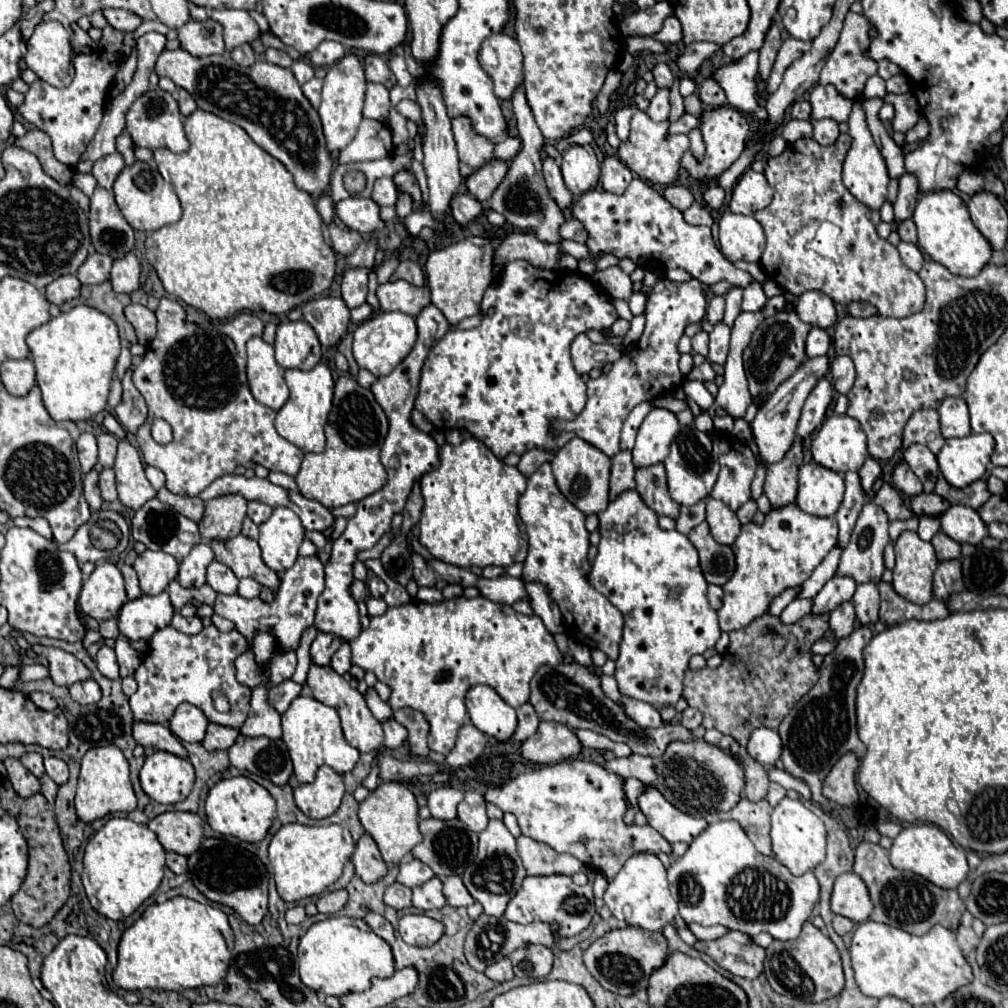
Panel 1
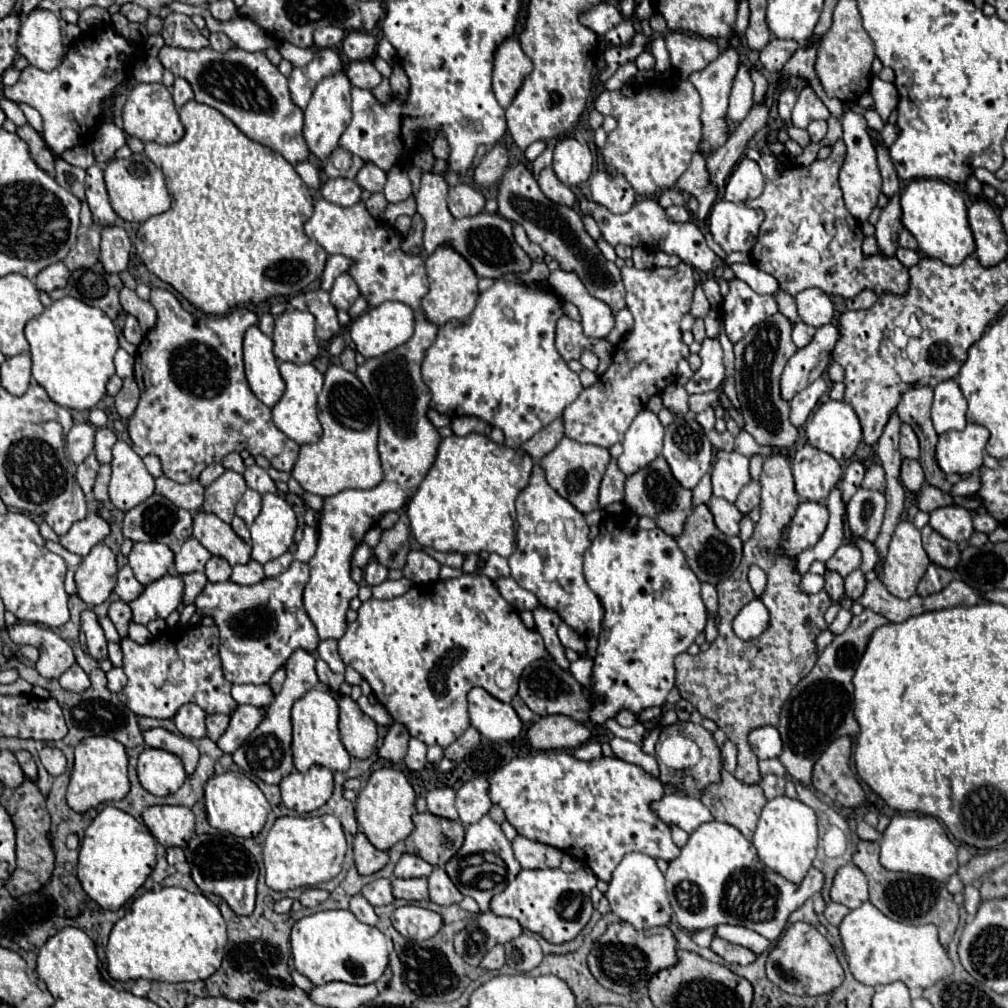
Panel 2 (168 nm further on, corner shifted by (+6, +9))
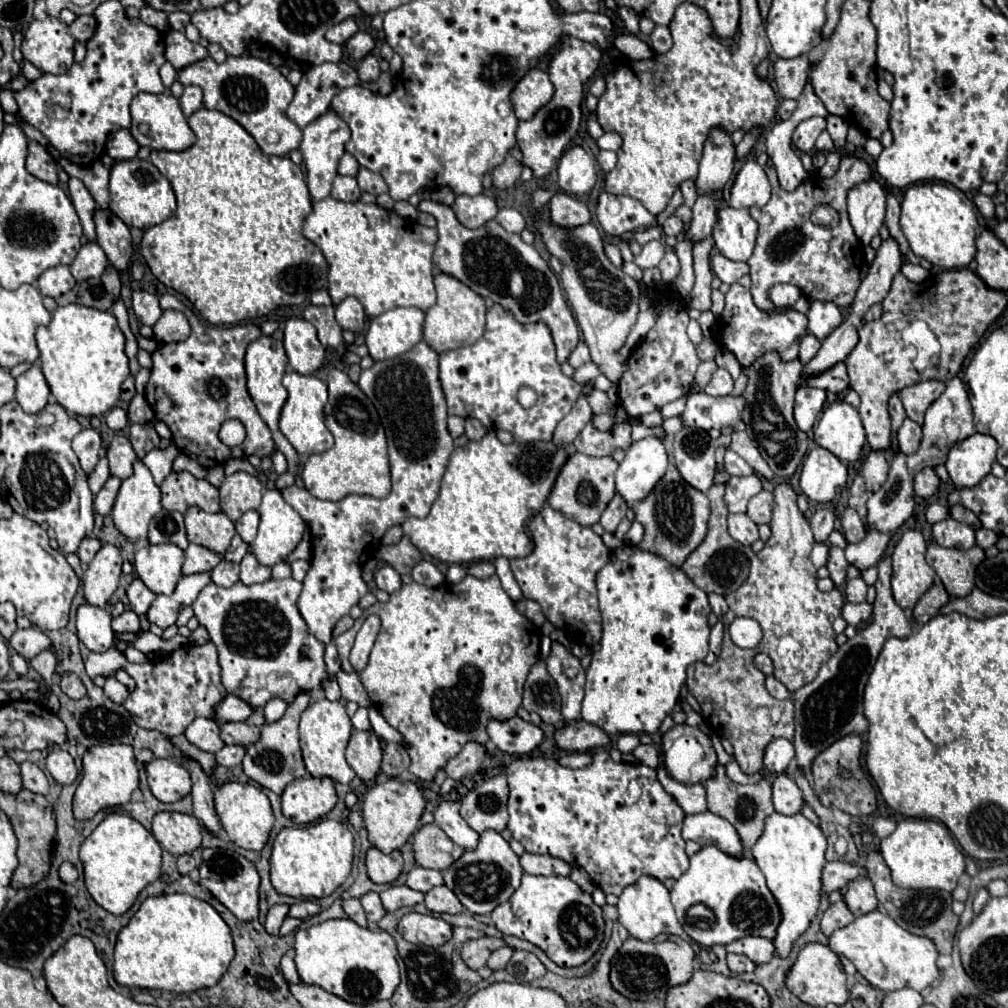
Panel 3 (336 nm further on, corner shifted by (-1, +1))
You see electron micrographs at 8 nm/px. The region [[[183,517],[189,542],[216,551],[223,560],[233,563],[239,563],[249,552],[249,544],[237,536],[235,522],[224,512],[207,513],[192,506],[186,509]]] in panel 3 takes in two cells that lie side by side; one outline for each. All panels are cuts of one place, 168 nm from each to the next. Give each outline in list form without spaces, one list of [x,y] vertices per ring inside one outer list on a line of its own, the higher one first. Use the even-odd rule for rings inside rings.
[[[192,506],[186,509],[183,517],[188,541],[216,551],[221,556],[237,536],[235,522],[224,512],[207,513],[200,507]]]
[[[234,536],[232,542],[230,542],[230,546],[225,550],[221,558],[225,561],[239,563],[247,552],[249,552],[249,544],[245,544],[245,541],[242,541],[239,536]]]

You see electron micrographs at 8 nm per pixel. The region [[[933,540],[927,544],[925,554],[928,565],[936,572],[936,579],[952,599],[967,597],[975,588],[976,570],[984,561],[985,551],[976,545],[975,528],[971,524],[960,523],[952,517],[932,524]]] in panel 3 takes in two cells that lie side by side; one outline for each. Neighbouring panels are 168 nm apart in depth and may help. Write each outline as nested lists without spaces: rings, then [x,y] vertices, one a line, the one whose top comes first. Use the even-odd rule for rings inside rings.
[[[948,516],[943,521],[933,523],[931,529],[932,541],[942,547],[967,550],[976,544],[976,529],[970,523],[960,523],[960,521]]]
[[[930,541],[925,558],[948,596],[954,599],[967,597],[975,588],[976,570],[984,561],[984,552],[976,544],[971,549],[960,550]]]

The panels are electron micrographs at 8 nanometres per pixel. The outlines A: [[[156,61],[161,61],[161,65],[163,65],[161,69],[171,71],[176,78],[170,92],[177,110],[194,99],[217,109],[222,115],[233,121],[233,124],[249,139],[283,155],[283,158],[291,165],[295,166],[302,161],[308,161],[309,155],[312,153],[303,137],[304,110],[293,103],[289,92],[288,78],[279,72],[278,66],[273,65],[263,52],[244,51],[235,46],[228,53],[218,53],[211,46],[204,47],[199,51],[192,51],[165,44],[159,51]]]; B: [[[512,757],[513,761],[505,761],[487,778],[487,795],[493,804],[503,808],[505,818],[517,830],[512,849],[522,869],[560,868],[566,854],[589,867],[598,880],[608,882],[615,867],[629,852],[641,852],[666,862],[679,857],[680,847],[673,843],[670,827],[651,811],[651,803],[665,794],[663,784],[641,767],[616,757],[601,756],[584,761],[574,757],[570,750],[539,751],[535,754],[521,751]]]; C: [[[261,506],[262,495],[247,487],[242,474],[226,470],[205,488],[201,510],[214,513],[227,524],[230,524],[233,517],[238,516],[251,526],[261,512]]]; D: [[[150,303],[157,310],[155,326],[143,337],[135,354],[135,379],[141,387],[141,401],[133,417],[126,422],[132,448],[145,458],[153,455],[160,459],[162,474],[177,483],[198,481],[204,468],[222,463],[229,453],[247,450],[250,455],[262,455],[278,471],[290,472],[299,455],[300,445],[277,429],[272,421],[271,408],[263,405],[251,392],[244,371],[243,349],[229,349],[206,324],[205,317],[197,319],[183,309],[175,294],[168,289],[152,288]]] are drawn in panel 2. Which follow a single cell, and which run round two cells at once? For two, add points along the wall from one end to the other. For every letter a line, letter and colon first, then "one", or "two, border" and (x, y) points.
A: two, border (175, 77), (180, 76), (190, 86), (194, 98)
B: two, border (518, 834), (532, 840), (556, 846), (563, 854)
C: two, border (247, 487), (235, 504), (236, 515)
D: one

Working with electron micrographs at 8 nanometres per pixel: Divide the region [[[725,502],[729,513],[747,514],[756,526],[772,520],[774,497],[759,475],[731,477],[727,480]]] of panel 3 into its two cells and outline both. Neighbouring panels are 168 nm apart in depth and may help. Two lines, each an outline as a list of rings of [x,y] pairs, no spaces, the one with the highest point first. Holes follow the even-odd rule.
[[[759,475],[731,477],[727,480],[725,502],[729,513],[747,514],[750,499],[765,488],[764,480]]]
[[[764,488],[750,499],[747,505],[747,515],[756,526],[769,524],[772,520],[774,497],[772,489]]]

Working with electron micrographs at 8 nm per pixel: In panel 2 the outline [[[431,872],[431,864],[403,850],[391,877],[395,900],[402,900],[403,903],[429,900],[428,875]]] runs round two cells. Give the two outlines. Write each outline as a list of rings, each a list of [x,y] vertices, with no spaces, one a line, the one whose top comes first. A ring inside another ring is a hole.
[[[402,851],[402,855],[394,867],[394,876],[401,879],[411,879],[425,877],[433,872],[433,866],[427,861],[417,857],[417,855],[411,855],[411,853],[406,853]]]
[[[391,877],[391,880],[395,900],[402,900],[403,903],[429,900],[428,878],[401,879]]]

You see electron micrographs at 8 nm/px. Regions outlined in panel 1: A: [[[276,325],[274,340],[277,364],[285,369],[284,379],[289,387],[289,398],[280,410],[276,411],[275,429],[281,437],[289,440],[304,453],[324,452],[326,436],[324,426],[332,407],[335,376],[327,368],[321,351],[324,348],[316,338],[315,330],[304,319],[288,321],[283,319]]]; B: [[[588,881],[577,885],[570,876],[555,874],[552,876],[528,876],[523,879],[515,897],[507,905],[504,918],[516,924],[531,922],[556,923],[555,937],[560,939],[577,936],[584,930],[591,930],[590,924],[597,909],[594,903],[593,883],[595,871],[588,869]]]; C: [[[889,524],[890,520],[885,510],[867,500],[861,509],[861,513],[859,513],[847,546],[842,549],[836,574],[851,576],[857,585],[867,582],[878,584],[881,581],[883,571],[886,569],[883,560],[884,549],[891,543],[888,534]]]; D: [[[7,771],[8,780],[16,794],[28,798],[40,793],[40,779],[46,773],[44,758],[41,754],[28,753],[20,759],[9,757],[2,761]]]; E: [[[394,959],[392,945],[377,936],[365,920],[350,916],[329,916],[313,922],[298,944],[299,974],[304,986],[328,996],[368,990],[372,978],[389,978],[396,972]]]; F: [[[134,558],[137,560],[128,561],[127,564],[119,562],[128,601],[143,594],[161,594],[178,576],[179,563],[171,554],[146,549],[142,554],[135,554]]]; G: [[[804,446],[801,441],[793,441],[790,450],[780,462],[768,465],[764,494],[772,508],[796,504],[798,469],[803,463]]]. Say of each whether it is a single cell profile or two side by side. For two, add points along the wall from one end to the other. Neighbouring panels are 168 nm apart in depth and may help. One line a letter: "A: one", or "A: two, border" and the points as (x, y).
A: two, border (323, 360), (320, 360), (308, 370), (298, 368), (285, 369)
B: one
C: one
D: two, border (20, 759), (29, 770), (39, 779)
E: one
F: two, border (131, 562), (139, 587), (143, 593)
G: one

